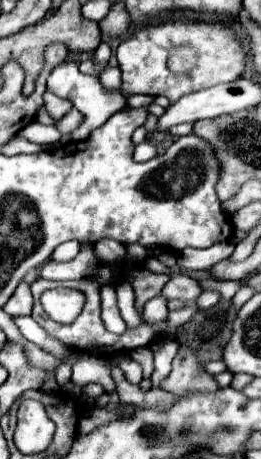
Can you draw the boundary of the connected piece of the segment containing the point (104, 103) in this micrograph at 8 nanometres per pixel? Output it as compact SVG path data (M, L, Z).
M65 60L65 62L61 62L59 66L53 68L53 72L49 74L47 90L53 90L53 94L57 94L59 98L69 100L69 102L85 116L85 122L82 122L81 126L79 126L71 136L73 141L85 140L97 126L105 124L107 118L113 116L115 112L119 112L119 110L125 106L125 102L127 102L121 92L107 92L107 90L99 84L99 78L97 78L97 76L81 74L81 72L77 70L77 64L75 64L73 60Z

